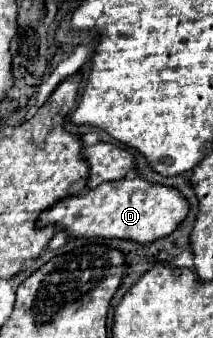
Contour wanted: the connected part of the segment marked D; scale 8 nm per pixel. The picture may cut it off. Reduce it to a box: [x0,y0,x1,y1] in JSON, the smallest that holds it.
[37,176,189,244]

